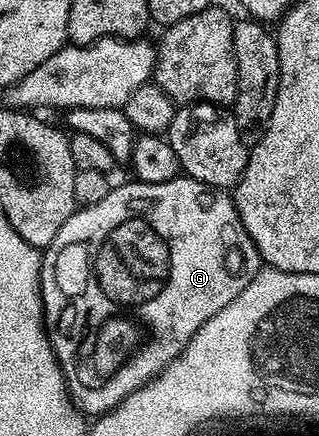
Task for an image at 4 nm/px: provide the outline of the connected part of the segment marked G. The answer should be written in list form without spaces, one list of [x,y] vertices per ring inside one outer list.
[[[186,175],[177,176],[165,183],[145,183],[131,179],[128,185],[116,184],[109,189],[105,199],[76,208],[75,214],[67,220],[65,227],[57,231],[53,243],[47,246],[41,260],[43,270],[39,272],[39,288],[43,294],[43,319],[51,339],[51,349],[63,368],[71,400],[87,415],[108,413],[118,407],[129,394],[156,377],[164,365],[168,365],[191,342],[191,336],[202,325],[213,319],[213,315],[217,315],[221,307],[229,307],[229,303],[237,299],[237,295],[241,295],[245,287],[249,287],[249,283],[259,274],[261,268],[259,252],[249,231],[241,223],[232,194]]]

